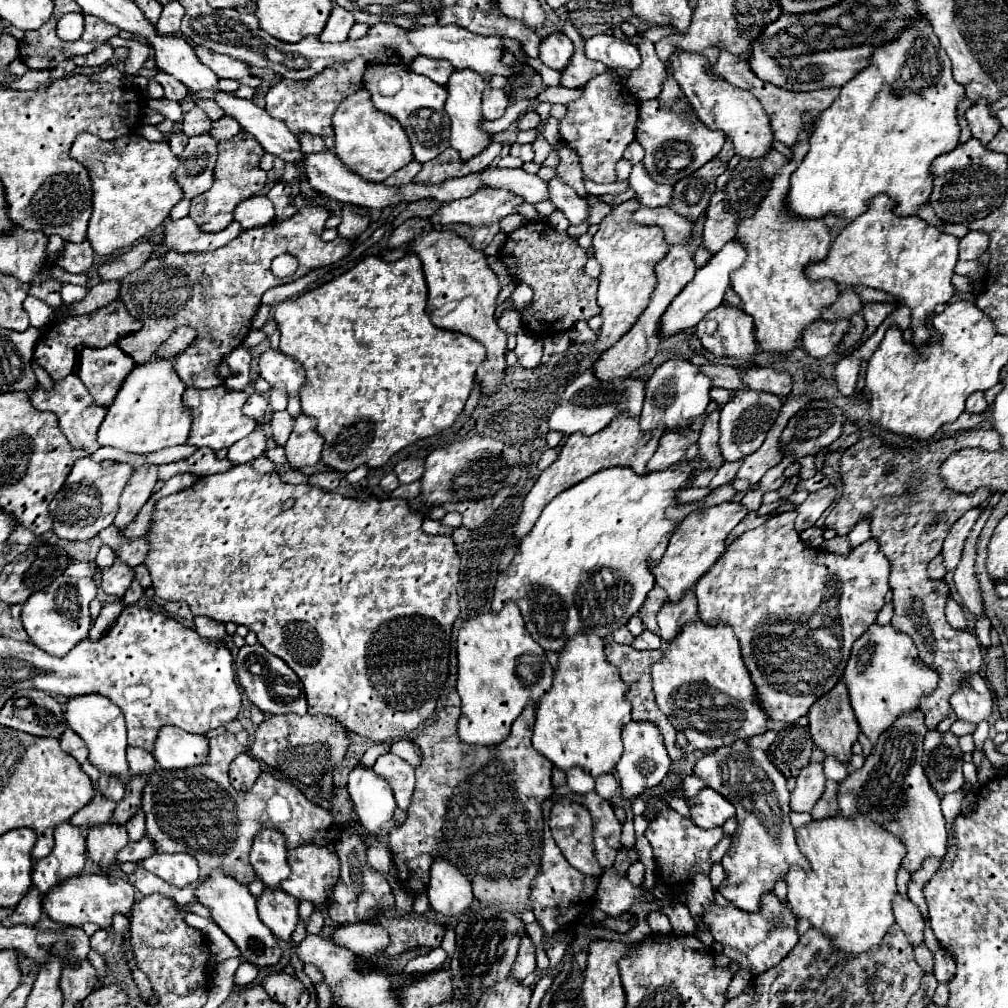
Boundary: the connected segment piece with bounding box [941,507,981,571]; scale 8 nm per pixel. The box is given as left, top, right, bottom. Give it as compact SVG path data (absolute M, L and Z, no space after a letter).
M977 507L977 509L971 509L971 511L967 511L967 513L951 527L949 535L947 535L945 541L943 541L943 551L941 551L945 569L951 571L951 569L955 569L955 567L959 565L959 561L961 561L961 557L963 557L965 541L967 541L967 537L969 537L969 531L973 529L973 523L979 519L979 515L981 515L981 509L979 509L979 507Z

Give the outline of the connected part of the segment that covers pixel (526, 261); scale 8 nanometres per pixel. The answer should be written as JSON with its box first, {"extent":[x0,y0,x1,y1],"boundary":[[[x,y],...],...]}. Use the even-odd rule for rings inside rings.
{"extent":[501,221,599,333],"boundary":[[[529,221],[521,229],[509,233],[503,249],[501,259],[507,265],[513,279],[521,279],[527,283],[535,295],[533,301],[521,311],[523,325],[529,331],[537,333],[537,319],[547,323],[553,333],[569,331],[577,321],[587,321],[599,315],[599,305],[595,299],[597,293],[597,279],[591,279],[583,273],[587,263],[587,251],[577,245],[567,233],[555,231],[549,223]]]}

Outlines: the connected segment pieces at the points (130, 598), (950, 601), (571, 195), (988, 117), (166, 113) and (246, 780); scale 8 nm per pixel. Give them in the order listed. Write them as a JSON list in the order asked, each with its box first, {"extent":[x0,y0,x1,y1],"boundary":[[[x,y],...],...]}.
[{"extent":[123,581,143,605],"boundary":[[[133,581],[131,587],[129,587],[129,589],[125,591],[125,595],[123,595],[123,603],[125,603],[125,605],[131,605],[131,603],[137,603],[141,597],[143,597],[143,587],[141,587],[137,581]]]},{"extent":[945,597,967,629],"boundary":[[[947,597],[945,615],[947,615],[947,621],[949,621],[953,627],[959,627],[959,629],[965,629],[965,627],[967,627],[965,613],[963,613],[961,605],[957,605],[957,603],[955,603],[955,599],[953,599],[953,597]]]},{"extent":[549,177,591,225],"boundary":[[[553,177],[549,181],[549,189],[551,189],[553,205],[565,213],[565,217],[571,221],[571,225],[581,225],[581,223],[585,223],[589,219],[591,207],[589,207],[587,197],[579,197],[559,177]]]},{"extent":[965,99,1001,145],"boundary":[[[979,99],[965,113],[967,125],[971,127],[972,136],[979,139],[983,145],[987,145],[995,135],[997,129],[1001,129],[1001,123],[997,117],[991,115],[991,109],[985,99]]]},{"extent":[145,96,182,122],"boundary":[[[146,96],[145,102],[149,108],[159,112],[165,118],[168,118],[173,122],[179,122],[182,118],[180,104],[176,101],[169,101],[167,99],[152,99]]]},{"extent":[229,753,261,791],"boundary":[[[239,753],[235,757],[235,761],[231,763],[229,779],[235,789],[245,791],[245,789],[251,789],[251,785],[259,773],[261,773],[259,761],[253,761],[253,755],[249,755],[249,753]]]}]

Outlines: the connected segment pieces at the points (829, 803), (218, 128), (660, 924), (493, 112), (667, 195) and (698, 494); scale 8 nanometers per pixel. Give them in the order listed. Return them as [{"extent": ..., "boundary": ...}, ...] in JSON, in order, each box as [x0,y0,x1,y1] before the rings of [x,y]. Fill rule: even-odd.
[{"extent":[811,781,839,821],"boundary":[[[827,781],[825,793],[821,795],[821,799],[815,803],[815,807],[813,807],[813,811],[811,811],[811,815],[813,815],[815,821],[821,821],[821,819],[827,819],[827,817],[839,815],[837,801],[835,801],[835,791],[837,791],[837,783]]]},{"extent":[211,117,237,143],"boundary":[[[221,117],[219,121],[213,123],[211,129],[211,137],[221,143],[221,141],[229,141],[233,135],[237,135],[237,121],[229,119],[229,117]]]},{"extent":[647,911,672,935],"boundary":[[[659,911],[649,913],[647,921],[654,934],[668,935],[672,932],[671,923],[669,923],[665,913],[659,913]]]},{"extent":[483,87,509,121],"boundary":[[[487,87],[483,93],[483,117],[489,121],[501,119],[505,115],[505,109],[509,105],[509,97],[505,97],[503,89],[491,89]]]},{"extent":[629,163,673,207],"boundary":[[[643,163],[633,165],[631,177],[629,177],[629,185],[635,189],[635,197],[641,205],[647,207],[663,207],[671,201],[671,191],[673,187],[661,187],[657,185],[649,173],[645,171]]]},{"extent":[675,487,707,503],"boundary":[[[683,487],[683,489],[677,489],[675,497],[679,499],[679,503],[689,503],[689,501],[699,501],[707,495],[707,487],[705,489],[695,489],[695,487]]]}]

